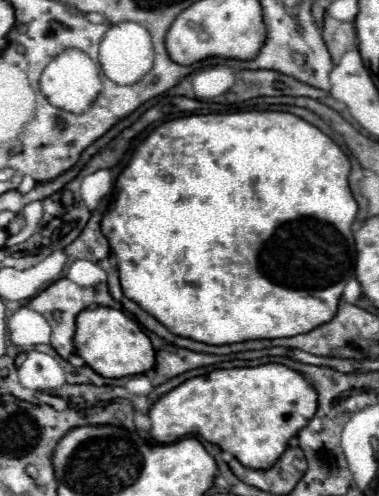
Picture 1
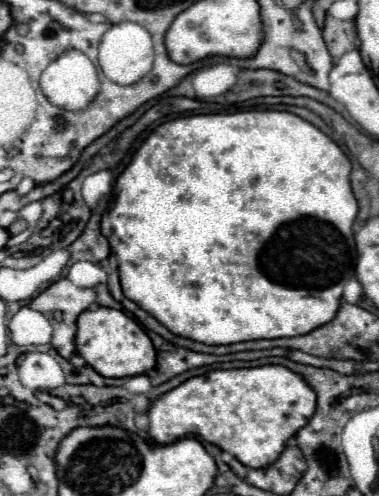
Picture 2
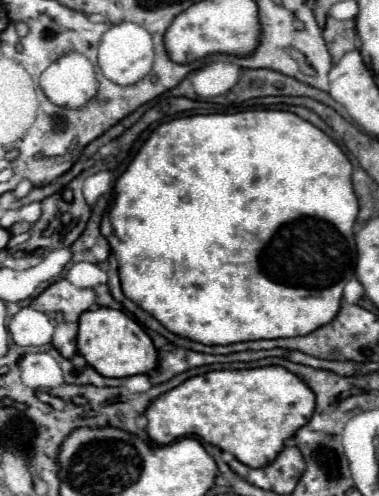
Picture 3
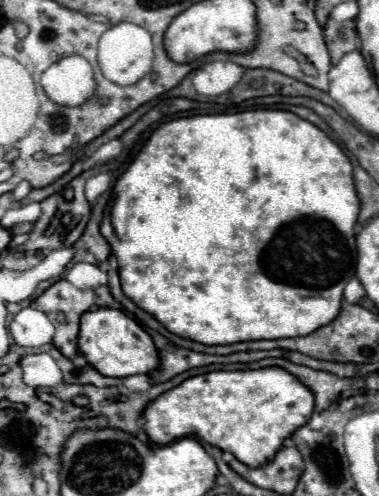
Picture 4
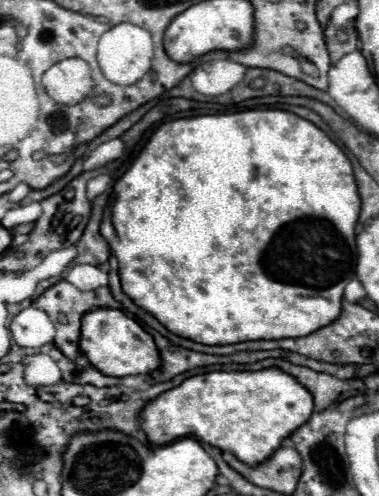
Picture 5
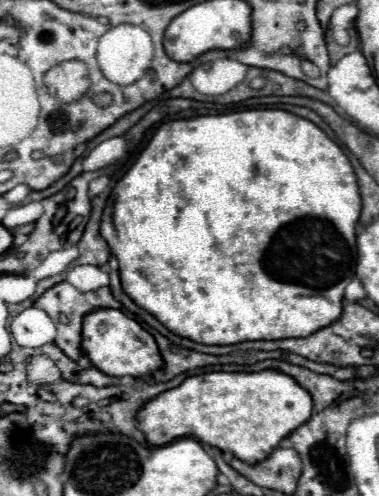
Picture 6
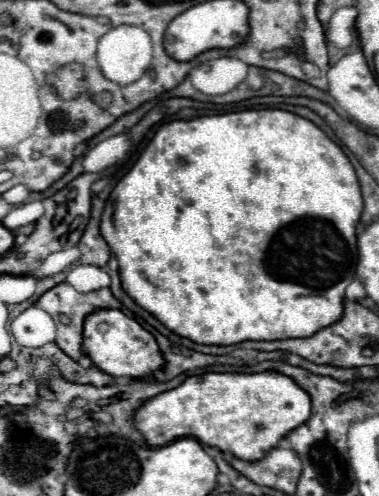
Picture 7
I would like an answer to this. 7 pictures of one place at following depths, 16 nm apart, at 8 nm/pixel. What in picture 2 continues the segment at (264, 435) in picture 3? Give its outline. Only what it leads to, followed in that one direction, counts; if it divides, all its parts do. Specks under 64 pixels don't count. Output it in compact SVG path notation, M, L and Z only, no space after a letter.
M284 366L212 370L156 398L148 408L148 434L158 444L198 436L230 452L248 468L266 468L284 450L286 440L308 424L314 408L314 390Z

